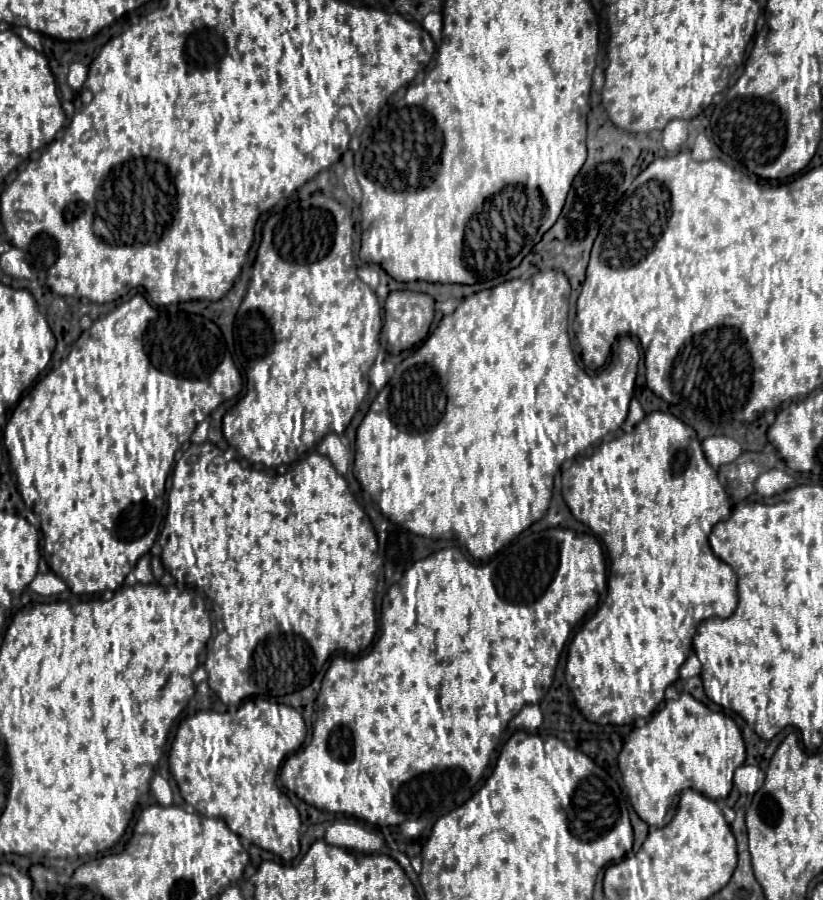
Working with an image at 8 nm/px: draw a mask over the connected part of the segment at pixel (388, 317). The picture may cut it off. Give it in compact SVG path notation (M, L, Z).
M409 289L391 291L385 301L385 325L381 345L399 355L405 349L421 343L433 321L433 297L427 293L415 293Z

